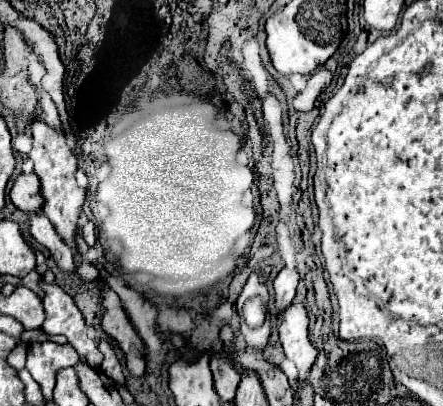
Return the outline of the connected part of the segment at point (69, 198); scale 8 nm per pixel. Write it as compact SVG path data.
M37 119L31 125L31 133L33 133L33 149L31 149L29 157L33 159L35 175L41 181L41 193L45 197L43 213L49 217L49 221L53 223L57 233L69 245L73 245L75 233L77 233L77 227L79 227L79 209L83 207L83 201L85 201L85 191L79 189L77 181L75 181L77 159L71 153L69 145L67 145L67 137L65 137L63 131L53 129L45 121Z

